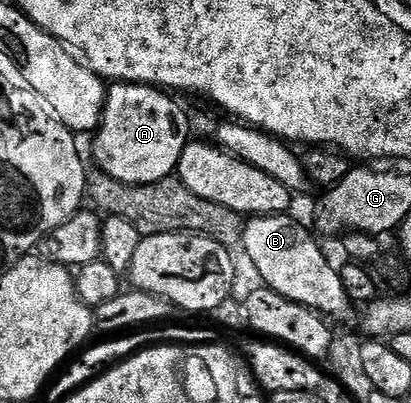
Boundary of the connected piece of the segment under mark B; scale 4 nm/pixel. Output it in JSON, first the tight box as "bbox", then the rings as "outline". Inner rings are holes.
{"bbox":[240,213,352,318],"outline":[[[277,213],[267,217],[250,217],[246,221],[240,249],[241,252],[246,252],[247,259],[254,264],[254,269],[262,280],[259,282],[265,288],[306,309],[313,309],[323,318],[346,317],[350,313],[352,302],[345,293],[339,270],[330,266],[325,251],[318,246],[319,238],[307,229],[294,215]]]}

